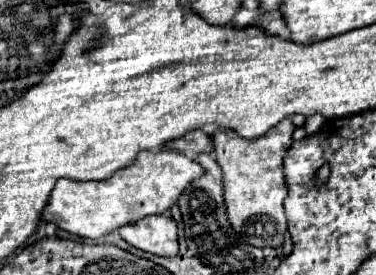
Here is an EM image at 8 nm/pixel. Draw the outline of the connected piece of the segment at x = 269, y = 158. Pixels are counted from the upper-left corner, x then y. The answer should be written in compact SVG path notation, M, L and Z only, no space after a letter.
M283 119L277 127L269 129L259 139L243 139L233 129L221 129L213 135L217 163L223 169L225 179L225 205L227 215L237 233L245 231L245 241L257 247L281 247L287 233L287 221L283 213L283 199L287 197L287 183L283 173L283 157L293 143L295 125L291 119Z

